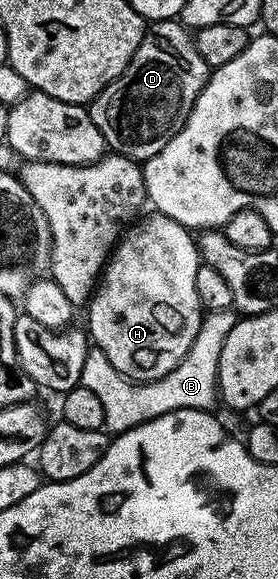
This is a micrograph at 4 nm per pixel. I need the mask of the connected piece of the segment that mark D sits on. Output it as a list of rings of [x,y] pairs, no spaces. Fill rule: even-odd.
[[[159,19],[146,30],[127,69],[93,98],[87,110],[110,152],[144,161],[155,157],[183,129],[210,74],[185,24],[177,19]]]

